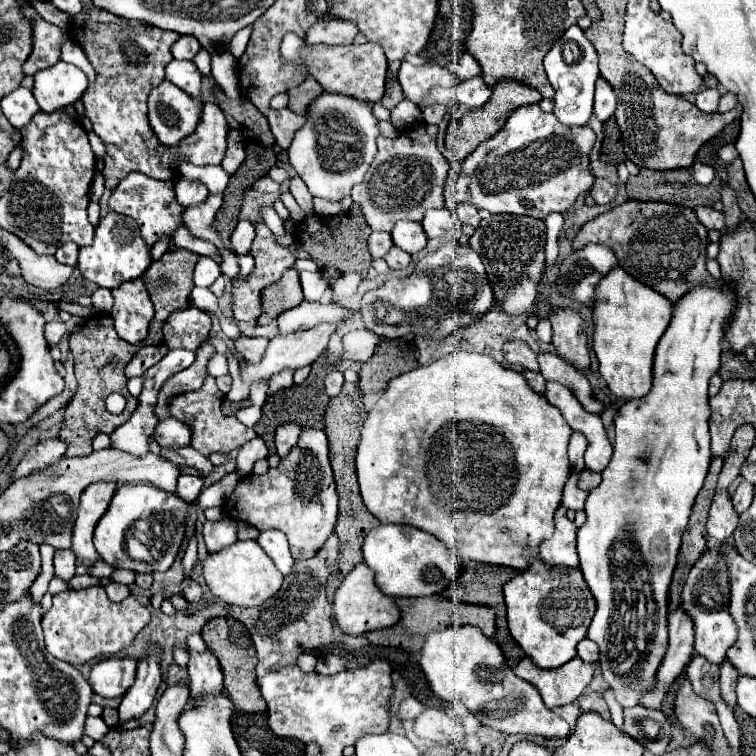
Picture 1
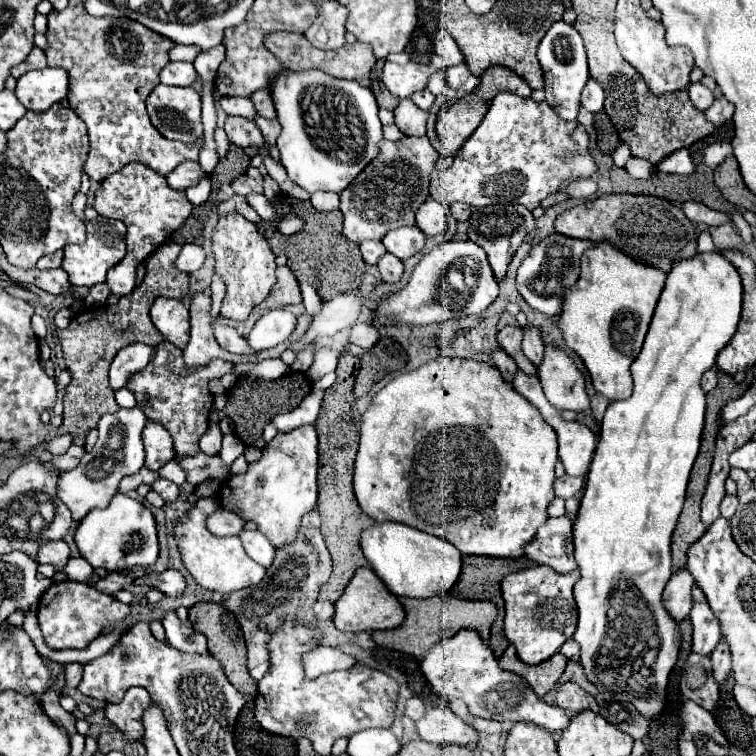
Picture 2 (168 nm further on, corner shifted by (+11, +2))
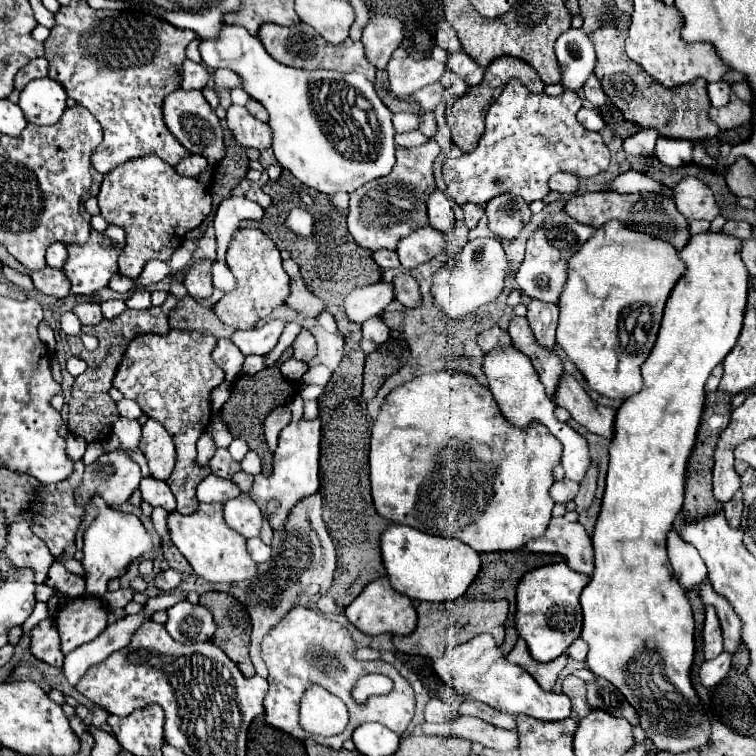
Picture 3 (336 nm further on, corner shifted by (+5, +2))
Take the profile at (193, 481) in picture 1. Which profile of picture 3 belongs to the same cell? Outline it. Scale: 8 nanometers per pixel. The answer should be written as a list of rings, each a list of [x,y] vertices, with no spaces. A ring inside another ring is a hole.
[[[142,478],[140,494],[142,494],[142,500],[148,502],[152,508],[160,506],[166,512],[176,510],[176,498],[174,498],[174,494],[166,482],[160,482],[154,478]]]

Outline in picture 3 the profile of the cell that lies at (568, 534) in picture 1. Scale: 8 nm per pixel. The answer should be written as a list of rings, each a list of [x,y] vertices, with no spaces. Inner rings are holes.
[[[552,518],[546,532],[540,538],[526,542],[526,550],[562,554],[572,570],[588,576],[594,570],[592,542],[580,522]]]

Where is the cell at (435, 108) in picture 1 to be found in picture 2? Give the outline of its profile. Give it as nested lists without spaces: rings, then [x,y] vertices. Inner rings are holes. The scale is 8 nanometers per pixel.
[[[420,90],[420,92],[416,92],[412,98],[410,98],[420,110],[424,110],[424,112],[428,112],[430,108],[432,108],[432,102],[434,102],[434,96],[432,96],[432,92],[428,92],[428,90]]]

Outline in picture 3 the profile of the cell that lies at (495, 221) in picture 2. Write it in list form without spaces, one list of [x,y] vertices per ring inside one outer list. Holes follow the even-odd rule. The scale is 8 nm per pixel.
[[[502,194],[490,200],[486,206],[486,214],[490,230],[500,240],[514,240],[532,216],[528,202],[514,194]]]

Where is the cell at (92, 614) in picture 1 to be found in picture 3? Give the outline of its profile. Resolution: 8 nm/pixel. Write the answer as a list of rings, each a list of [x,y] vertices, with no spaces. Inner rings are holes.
[[[70,598],[56,614],[56,628],[62,640],[62,652],[68,654],[70,650],[94,640],[108,624],[106,614],[108,612],[102,606],[100,598]]]

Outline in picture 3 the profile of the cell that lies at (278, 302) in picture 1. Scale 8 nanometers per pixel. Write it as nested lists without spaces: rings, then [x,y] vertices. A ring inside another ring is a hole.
[[[286,258],[284,260],[284,270],[288,272],[290,276],[290,286],[292,286],[292,294],[290,298],[286,300],[286,304],[294,310],[298,310],[300,314],[308,316],[308,318],[318,318],[320,312],[324,312],[324,302],[318,300],[304,284],[302,284],[302,278],[300,278],[300,270],[298,270],[298,264],[292,260],[292,258]]]

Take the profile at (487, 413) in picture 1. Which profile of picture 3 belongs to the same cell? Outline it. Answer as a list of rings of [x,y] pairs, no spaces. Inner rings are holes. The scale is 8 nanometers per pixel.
[[[434,372],[426,374],[420,378],[414,378],[402,386],[396,386],[388,396],[386,402],[380,408],[380,414],[372,426],[372,440],[370,440],[370,482],[372,482],[372,498],[376,512],[384,516],[386,520],[392,520],[394,524],[406,524],[416,530],[428,532],[428,534],[444,534],[444,536],[454,536],[474,548],[476,552],[498,552],[498,550],[518,550],[522,548],[528,540],[542,536],[542,532],[548,528],[550,522],[550,512],[552,512],[552,498],[548,494],[554,478],[552,478],[552,468],[560,462],[562,454],[562,444],[542,428],[542,424],[534,424],[528,430],[520,430],[506,424],[504,416],[498,410],[498,404],[490,392],[490,388],[480,386],[472,376],[462,374],[462,372]]]

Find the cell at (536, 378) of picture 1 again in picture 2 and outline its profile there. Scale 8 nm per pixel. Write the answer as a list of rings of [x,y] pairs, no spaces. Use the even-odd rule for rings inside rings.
[[[496,350],[496,352],[492,354],[492,358],[494,358],[494,366],[500,370],[502,378],[504,378],[506,382],[512,382],[514,376],[516,376],[516,372],[518,372],[518,366],[514,364],[514,360],[512,360],[504,350]]]

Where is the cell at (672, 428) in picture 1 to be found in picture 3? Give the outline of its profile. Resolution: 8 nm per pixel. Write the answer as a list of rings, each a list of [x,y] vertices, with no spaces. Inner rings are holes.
[[[702,232],[694,234],[680,250],[688,270],[678,280],[666,302],[658,340],[648,360],[642,364],[644,388],[630,396],[616,416],[606,492],[592,536],[596,568],[590,584],[580,596],[584,614],[582,638],[590,648],[586,658],[588,668],[596,676],[612,682],[626,696],[640,716],[640,726],[646,730],[646,738],[658,750],[670,750],[676,754],[708,746],[712,724],[706,718],[706,710],[700,708],[702,702],[690,678],[694,662],[694,616],[686,590],[678,584],[674,572],[670,572],[666,534],[682,510],[686,466],[704,408],[704,384],[714,366],[718,366],[734,348],[742,328],[750,274],[740,258],[740,246],[742,240],[734,236],[722,232]]]

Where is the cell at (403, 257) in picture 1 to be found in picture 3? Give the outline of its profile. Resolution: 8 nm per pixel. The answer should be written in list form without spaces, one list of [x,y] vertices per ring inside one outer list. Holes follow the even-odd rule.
[[[404,272],[404,274],[394,278],[394,292],[396,292],[396,300],[404,308],[416,308],[416,306],[422,304],[420,286],[408,272]]]

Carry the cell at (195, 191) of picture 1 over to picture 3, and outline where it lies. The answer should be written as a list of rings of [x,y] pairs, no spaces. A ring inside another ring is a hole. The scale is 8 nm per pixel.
[[[190,154],[188,158],[182,158],[178,164],[176,164],[176,172],[182,174],[182,176],[190,176],[190,178],[196,178],[202,170],[206,170],[208,162],[206,158],[198,156],[198,154]]]

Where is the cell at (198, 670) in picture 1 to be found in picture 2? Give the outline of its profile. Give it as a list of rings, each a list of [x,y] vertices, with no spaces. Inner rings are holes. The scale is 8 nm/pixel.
[[[174,612],[164,616],[162,626],[166,630],[166,640],[172,648],[176,648],[180,652],[186,652],[186,654],[204,654],[204,652],[208,652],[204,636],[194,632],[190,622],[180,622]]]

